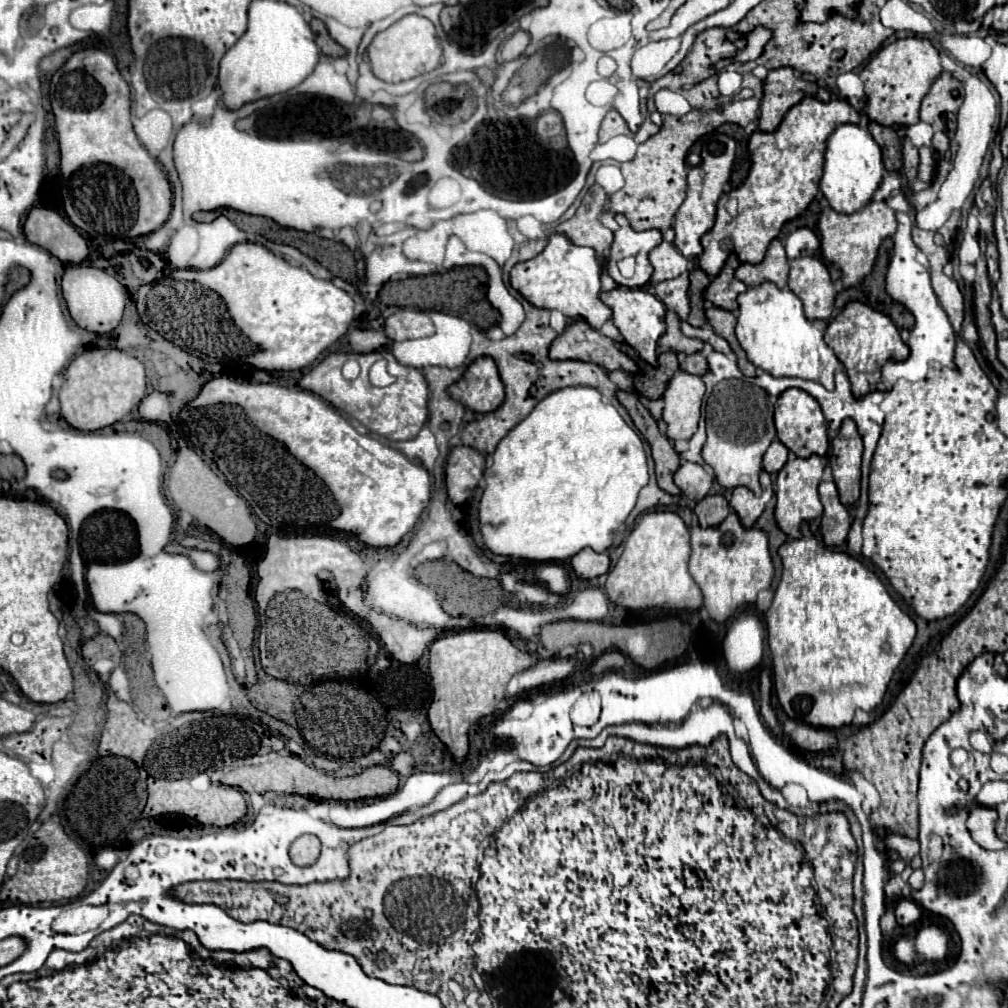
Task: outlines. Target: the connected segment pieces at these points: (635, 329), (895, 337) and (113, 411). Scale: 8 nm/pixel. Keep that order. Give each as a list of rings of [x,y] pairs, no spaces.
[[[615,288],[611,292],[601,292],[601,300],[613,310],[613,322],[619,328],[625,342],[631,348],[635,348],[645,362],[657,366],[657,342],[665,334],[663,302],[645,290],[621,290],[621,288]]]
[[[849,302],[843,306],[835,320],[827,324],[825,342],[843,362],[855,398],[875,390],[885,390],[885,384],[881,382],[883,364],[887,360],[905,360],[909,356],[909,346],[901,340],[895,322],[887,314],[873,310],[863,302]]]
[[[93,348],[73,358],[59,390],[61,414],[77,430],[91,432],[111,426],[131,414],[147,394],[143,364],[117,348]]]

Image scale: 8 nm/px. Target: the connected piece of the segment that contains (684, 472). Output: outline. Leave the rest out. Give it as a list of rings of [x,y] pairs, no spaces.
[[[681,462],[679,470],[675,472],[675,484],[679,486],[683,496],[691,500],[701,500],[709,494],[713,476],[695,462]]]

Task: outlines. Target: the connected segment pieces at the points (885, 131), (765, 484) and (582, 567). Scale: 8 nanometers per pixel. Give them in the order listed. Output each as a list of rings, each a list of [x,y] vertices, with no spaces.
[[[869,122],[869,132],[873,134],[875,142],[879,142],[883,150],[883,164],[887,170],[901,172],[903,158],[901,158],[901,138],[895,128],[881,126],[877,122]]]
[[[761,472],[761,488],[763,494],[755,496],[749,488],[735,488],[733,496],[731,496],[731,508],[739,514],[743,526],[753,526],[757,522],[757,518],[761,516],[761,512],[765,510],[765,504],[773,498],[773,482],[771,482],[771,474],[769,472]]]
[[[583,548],[579,554],[571,558],[571,566],[581,578],[597,578],[609,570],[609,556],[605,552],[595,552],[591,548]]]

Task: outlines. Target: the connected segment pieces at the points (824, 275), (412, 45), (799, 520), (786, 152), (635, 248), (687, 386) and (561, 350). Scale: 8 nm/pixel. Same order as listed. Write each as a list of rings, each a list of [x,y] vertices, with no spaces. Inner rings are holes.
[[[815,256],[795,258],[789,264],[789,288],[803,302],[805,316],[809,320],[829,320],[835,302],[835,288],[827,266]]]
[[[409,14],[397,20],[395,24],[391,24],[387,30],[379,32],[373,38],[367,52],[369,52],[373,74],[385,82],[403,82],[403,80],[433,72],[441,64],[441,56],[443,56],[433,22],[419,14]]]
[[[813,454],[809,458],[791,456],[787,460],[787,464],[777,472],[777,480],[775,480],[775,496],[777,496],[775,518],[777,518],[779,528],[787,536],[799,538],[801,536],[801,524],[821,516],[823,506],[819,502],[819,492],[817,492],[821,476],[823,476],[823,460],[817,454]]]
[[[807,96],[785,114],[783,122],[775,132],[753,132],[753,136],[749,138],[749,176],[739,190],[729,192],[729,196],[735,196],[739,200],[741,212],[745,212],[745,216],[741,218],[741,222],[737,222],[725,210],[725,204],[717,204],[715,224],[707,234],[701,236],[701,270],[705,270],[711,278],[719,274],[729,256],[729,248],[733,248],[741,262],[759,264],[763,260],[769,242],[779,236],[781,226],[787,220],[803,214],[803,210],[819,192],[827,138],[841,124],[859,124],[859,112],[847,100],[837,98],[821,102],[813,96]]]
[[[617,214],[615,220],[619,222],[621,228],[615,232],[615,240],[611,244],[607,272],[619,286],[627,286],[627,288],[643,286],[649,282],[649,278],[653,274],[653,266],[649,262],[649,252],[663,240],[663,236],[659,230],[645,230],[645,232],[633,230],[623,214]],[[625,256],[633,256],[637,260],[633,278],[623,278],[617,268],[617,262]]]
[[[675,372],[663,392],[663,420],[669,440],[687,440],[697,430],[705,384],[689,372]]]
[[[583,318],[573,320],[563,334],[559,334],[549,350],[551,360],[583,360],[595,362],[605,370],[623,370],[635,374],[637,366],[627,358],[611,338],[603,336],[599,330],[591,328]]]

